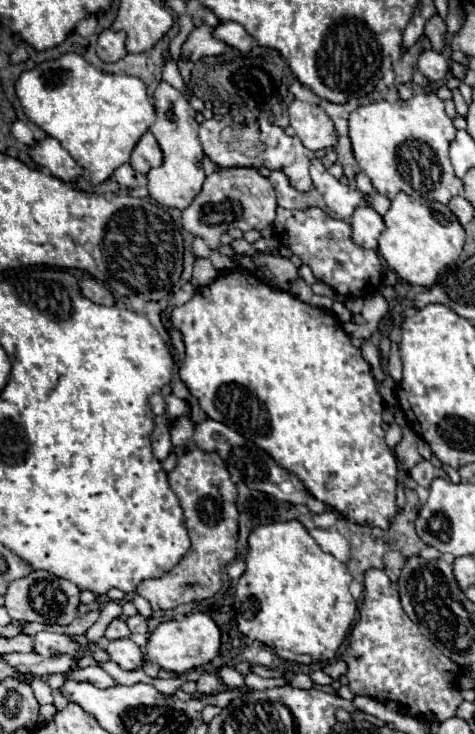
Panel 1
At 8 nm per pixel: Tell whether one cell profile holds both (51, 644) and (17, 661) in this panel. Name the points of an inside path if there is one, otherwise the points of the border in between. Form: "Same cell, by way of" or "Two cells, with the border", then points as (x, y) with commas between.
Two cells, with the border (34, 651), (37, 654), (46, 657), (56, 655), (73, 655), (78, 658)

